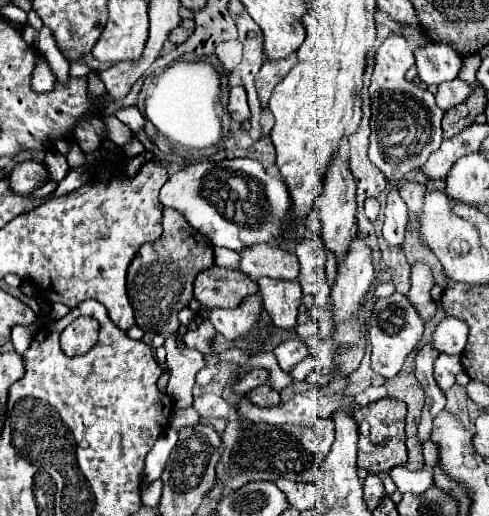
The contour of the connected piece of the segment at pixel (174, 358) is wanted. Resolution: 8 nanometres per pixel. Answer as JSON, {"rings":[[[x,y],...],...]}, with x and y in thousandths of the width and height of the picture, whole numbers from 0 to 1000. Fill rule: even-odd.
{"rings":[[[354,645],[337,657],[337,676],[342,676],[342,711],[350,719],[342,766],[354,769],[358,789],[387,789],[395,781],[395,746],[399,746],[399,727],[419,711],[419,692],[407,680],[387,680],[387,676],[366,676],[362,672],[366,645]]]}

